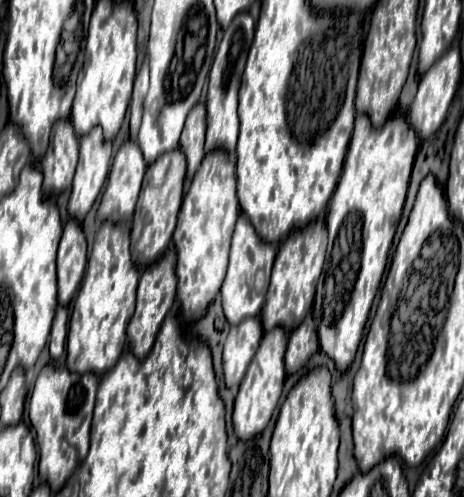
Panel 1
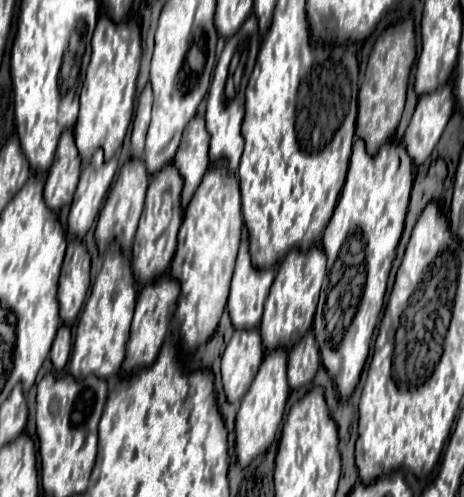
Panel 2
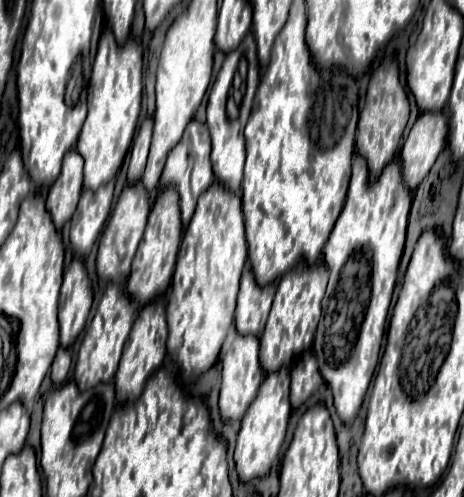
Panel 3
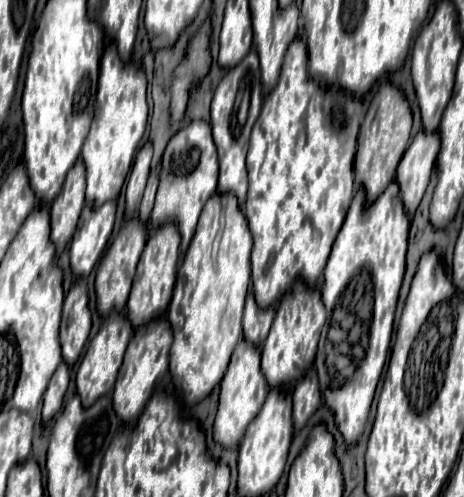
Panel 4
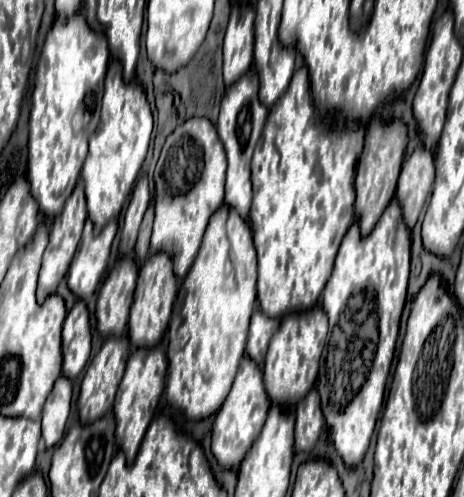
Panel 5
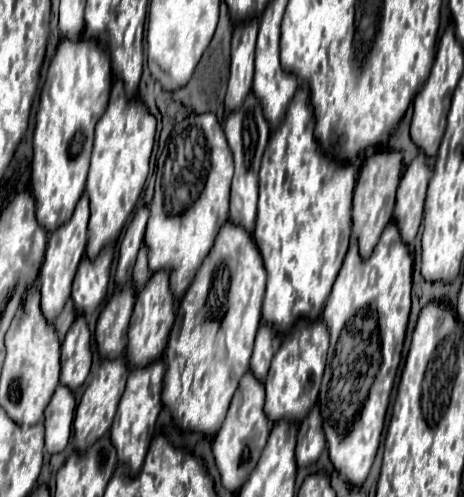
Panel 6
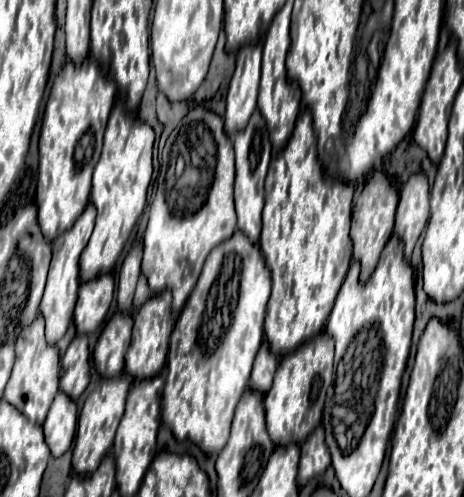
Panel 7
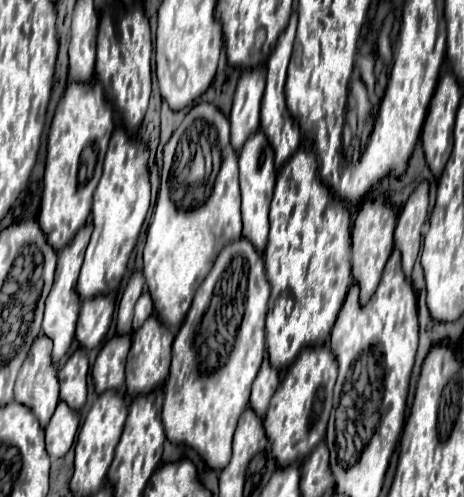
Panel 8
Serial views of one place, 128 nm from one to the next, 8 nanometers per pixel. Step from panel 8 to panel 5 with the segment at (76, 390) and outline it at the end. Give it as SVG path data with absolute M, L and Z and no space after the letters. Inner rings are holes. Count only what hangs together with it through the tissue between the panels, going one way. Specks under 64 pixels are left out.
M76 300L62 328L62 374L76 378L90 358L90 318L84 300Z

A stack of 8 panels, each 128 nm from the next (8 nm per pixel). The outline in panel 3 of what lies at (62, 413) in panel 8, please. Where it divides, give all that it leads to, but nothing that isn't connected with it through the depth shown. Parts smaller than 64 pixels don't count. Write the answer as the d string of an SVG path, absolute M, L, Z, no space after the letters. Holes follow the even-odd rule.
M58 348L56 356L54 356L54 362L52 362L52 382L54 384L62 384L68 376L68 370L70 370L70 350L68 348Z

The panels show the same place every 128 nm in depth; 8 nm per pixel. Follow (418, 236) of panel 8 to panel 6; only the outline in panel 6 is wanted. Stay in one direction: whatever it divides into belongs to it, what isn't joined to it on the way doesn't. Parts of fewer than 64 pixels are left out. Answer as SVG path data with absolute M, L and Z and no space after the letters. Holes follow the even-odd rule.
M420 152L404 170L398 194L396 194L396 208L394 208L394 222L400 228L402 240L412 244L422 222L424 212L424 198L426 188L430 182L430 168L426 164L426 156Z

